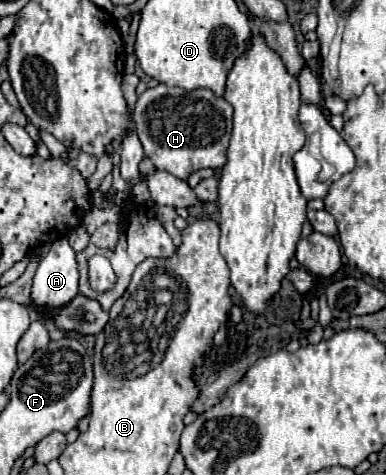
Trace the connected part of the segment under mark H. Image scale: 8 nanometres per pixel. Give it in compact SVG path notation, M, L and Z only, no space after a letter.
M158 84L138 96L134 124L146 156L158 170L166 170L180 180L202 168L220 170L228 160L232 136L232 104L218 98L212 90L198 88L186 92L176 86Z

